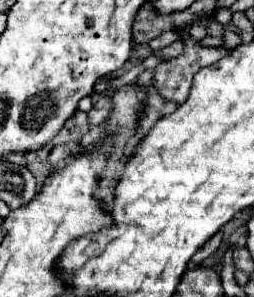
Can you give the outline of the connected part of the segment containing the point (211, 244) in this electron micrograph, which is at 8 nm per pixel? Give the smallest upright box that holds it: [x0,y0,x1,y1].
[193,233,223,265]

